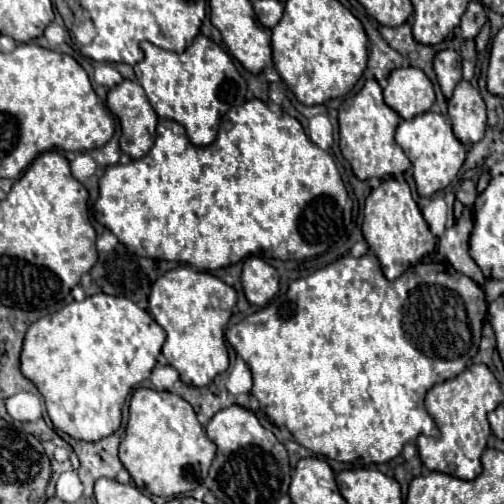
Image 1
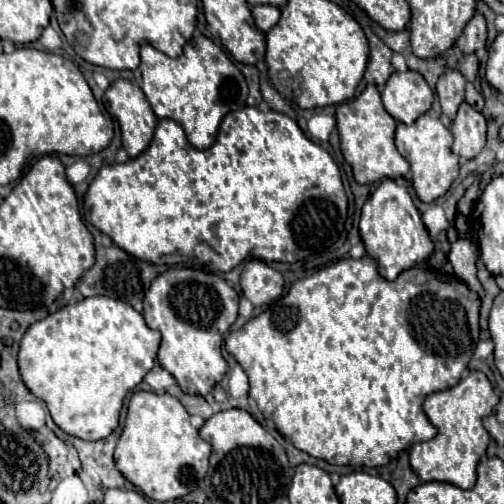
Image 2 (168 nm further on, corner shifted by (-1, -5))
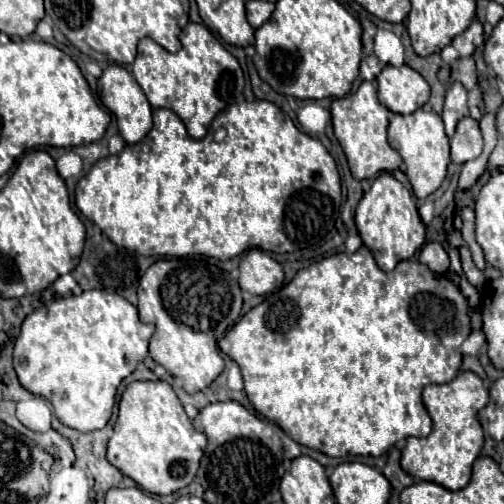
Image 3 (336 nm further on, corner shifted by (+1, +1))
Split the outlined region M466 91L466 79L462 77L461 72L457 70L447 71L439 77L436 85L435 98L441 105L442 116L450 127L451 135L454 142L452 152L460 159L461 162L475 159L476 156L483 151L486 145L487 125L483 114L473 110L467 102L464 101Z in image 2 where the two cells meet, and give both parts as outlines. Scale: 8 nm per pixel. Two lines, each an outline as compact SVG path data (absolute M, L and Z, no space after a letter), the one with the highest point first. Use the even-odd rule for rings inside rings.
M457 70L447 71L439 77L436 85L435 98L441 105L442 116L447 122L453 123L459 105L464 102L466 79Z
M467 102L459 105L453 123L449 123L454 142L452 152L461 162L475 159L486 145L487 125L483 114L473 110Z

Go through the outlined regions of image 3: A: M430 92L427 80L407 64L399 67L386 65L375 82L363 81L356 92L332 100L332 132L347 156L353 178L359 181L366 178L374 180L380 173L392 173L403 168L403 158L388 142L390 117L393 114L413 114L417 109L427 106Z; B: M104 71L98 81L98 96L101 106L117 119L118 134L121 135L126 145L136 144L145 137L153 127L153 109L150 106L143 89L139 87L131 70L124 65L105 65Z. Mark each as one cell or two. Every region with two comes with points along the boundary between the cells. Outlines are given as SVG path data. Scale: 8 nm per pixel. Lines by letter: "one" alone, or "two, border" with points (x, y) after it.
A: two, border (375, 82), (377, 99), (393, 113)
B: one

